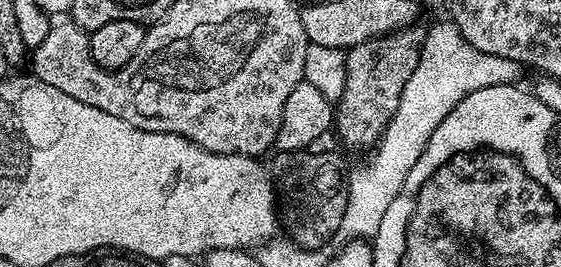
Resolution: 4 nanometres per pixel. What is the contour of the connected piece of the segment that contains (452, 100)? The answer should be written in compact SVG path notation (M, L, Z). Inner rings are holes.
M452 22L437 24L426 31L423 50L419 58L419 66L415 66L415 74L407 78L407 86L403 86L403 94L399 98L399 110L395 110L395 118L387 126L387 130L381 135L375 147L368 153L369 161L361 164L347 176L349 193L347 194L347 210L343 210L343 222L339 226L336 239L341 242L350 240L368 241L379 230L379 222L383 222L383 214L387 214L387 206L395 202L395 194L407 182L407 174L411 174L411 166L419 162L419 154L427 146L431 134L435 134L435 126L459 106L459 102L467 94L475 90L483 90L487 86L499 86L500 84L517 84L520 81L522 65L511 62L511 58L495 58L495 54L483 54L483 50L475 50L467 38Z

